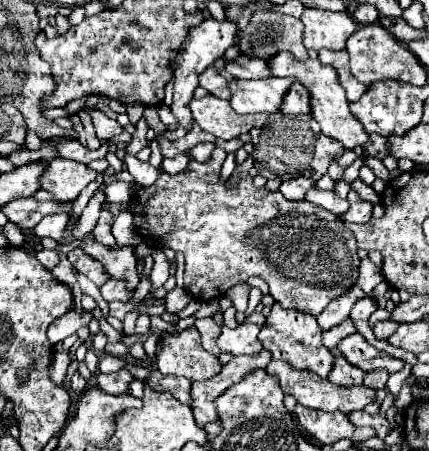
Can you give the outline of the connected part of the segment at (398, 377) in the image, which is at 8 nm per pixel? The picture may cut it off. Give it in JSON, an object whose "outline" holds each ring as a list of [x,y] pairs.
{"outline":[[[405,363],[402,370],[390,374],[389,379],[387,381],[387,387],[389,391],[393,394],[394,401],[397,399],[398,393],[401,390],[406,379],[410,376],[411,368],[412,368],[411,364]]]}

